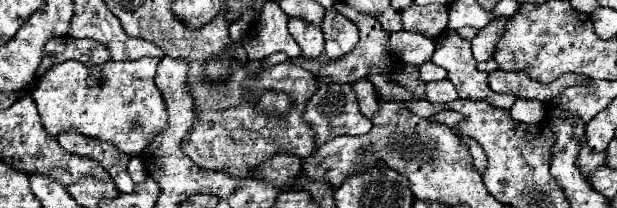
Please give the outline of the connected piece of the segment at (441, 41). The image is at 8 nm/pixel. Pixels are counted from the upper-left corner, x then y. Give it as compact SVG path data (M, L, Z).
M444 31L438 37L436 43L438 45L436 45L436 51L432 55L432 61L448 71L448 79L454 83L454 87L456 87L456 91L458 91L458 95L462 99L470 99L470 101L490 101L490 105L494 105L494 107L500 107L500 109L506 109L506 111L512 109L516 97L512 93L506 93L506 95L504 93L494 93L488 87L488 75L476 69L476 61L472 57L470 41L468 39L462 39L458 35L458 31Z

